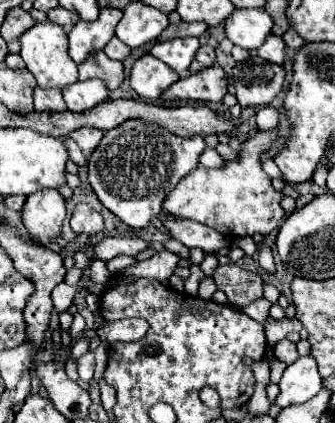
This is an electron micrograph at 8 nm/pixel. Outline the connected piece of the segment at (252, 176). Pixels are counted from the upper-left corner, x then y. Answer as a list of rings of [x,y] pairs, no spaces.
[[[257,131],[249,137],[233,161],[223,161],[223,167],[207,169],[197,165],[191,173],[187,173],[177,187],[165,197],[161,215],[175,215],[181,219],[199,221],[225,237],[245,237],[245,235],[269,235],[277,229],[285,217],[281,207],[281,193],[273,189],[271,177],[261,169],[259,155],[271,147],[275,139],[273,131]]]

